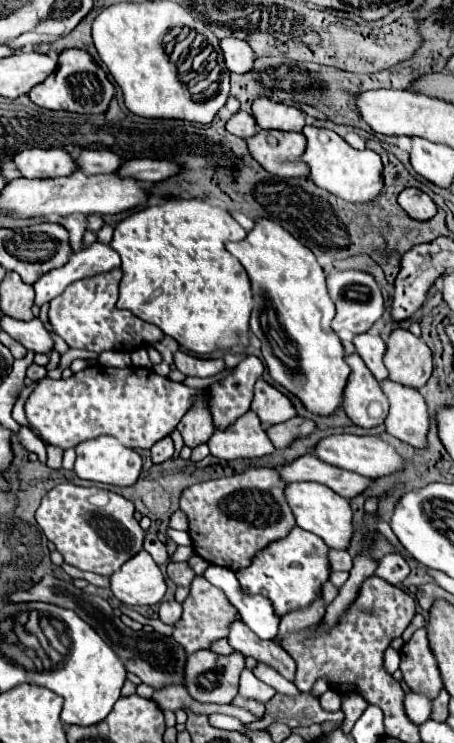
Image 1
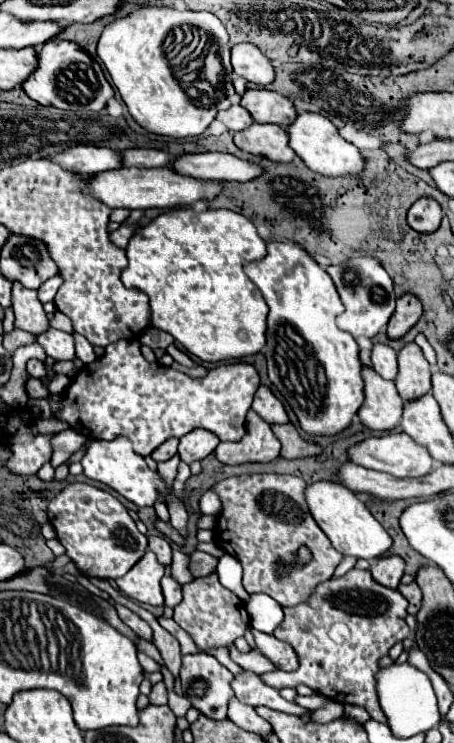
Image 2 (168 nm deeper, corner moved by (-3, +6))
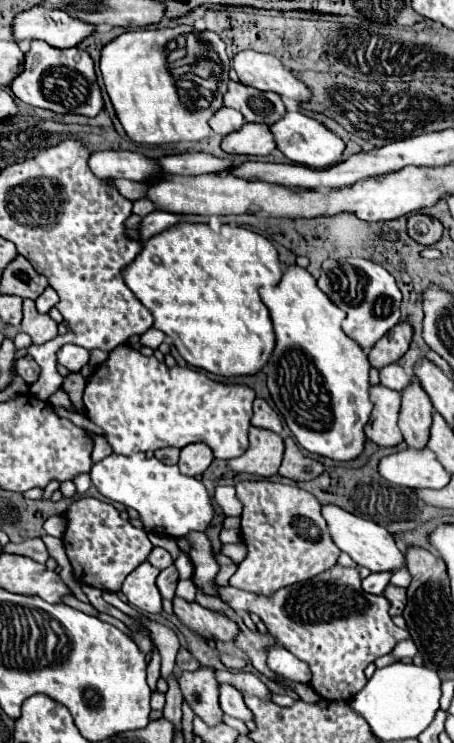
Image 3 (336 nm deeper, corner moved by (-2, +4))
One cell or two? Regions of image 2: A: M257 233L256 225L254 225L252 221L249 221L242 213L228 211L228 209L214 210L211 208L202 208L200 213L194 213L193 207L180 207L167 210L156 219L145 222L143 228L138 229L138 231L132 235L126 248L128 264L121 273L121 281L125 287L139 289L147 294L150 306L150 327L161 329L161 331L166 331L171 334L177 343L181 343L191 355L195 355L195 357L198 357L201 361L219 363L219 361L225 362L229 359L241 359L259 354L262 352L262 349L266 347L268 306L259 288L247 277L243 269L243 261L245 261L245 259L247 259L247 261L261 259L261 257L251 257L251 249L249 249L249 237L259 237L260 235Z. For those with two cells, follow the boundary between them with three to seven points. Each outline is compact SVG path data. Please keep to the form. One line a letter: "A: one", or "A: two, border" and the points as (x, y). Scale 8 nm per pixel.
A: one

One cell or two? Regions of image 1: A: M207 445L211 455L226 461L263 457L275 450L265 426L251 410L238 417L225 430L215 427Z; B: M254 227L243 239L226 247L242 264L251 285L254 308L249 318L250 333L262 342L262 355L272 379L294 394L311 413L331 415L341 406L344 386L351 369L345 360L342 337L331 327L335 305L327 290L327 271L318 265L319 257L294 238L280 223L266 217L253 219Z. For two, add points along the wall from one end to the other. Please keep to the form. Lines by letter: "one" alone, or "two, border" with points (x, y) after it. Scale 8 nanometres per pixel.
A: one
B: one

